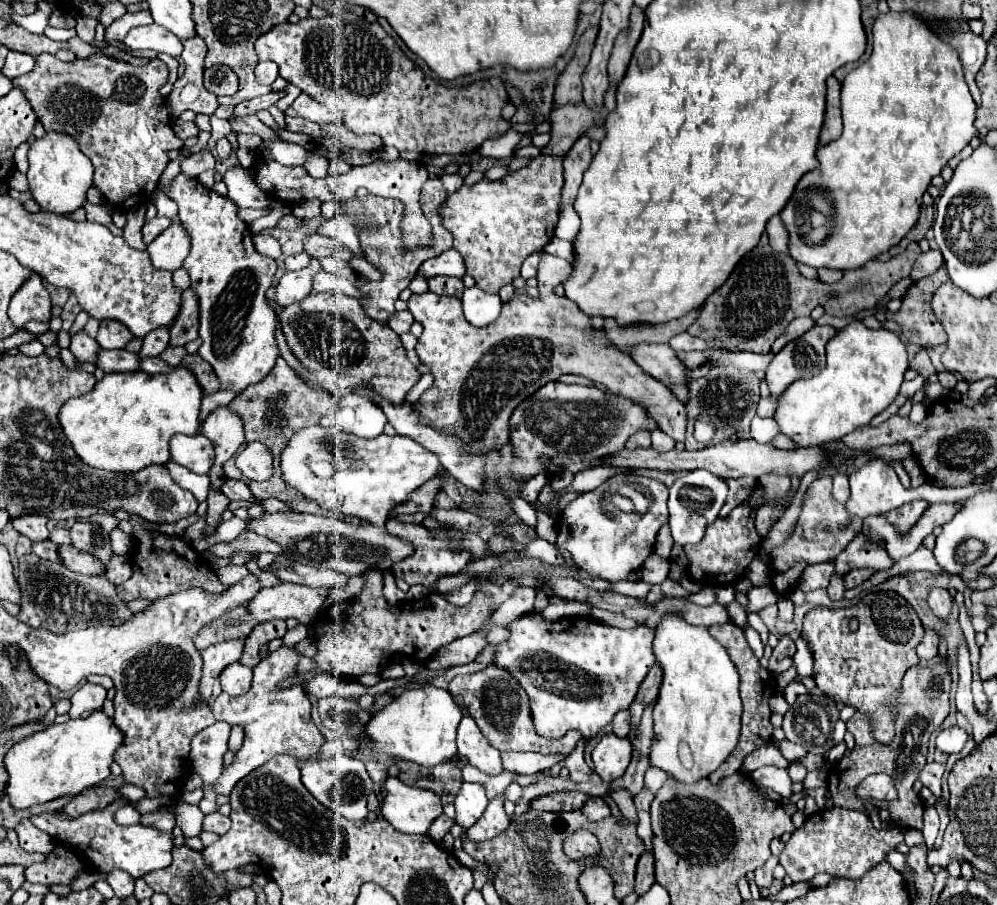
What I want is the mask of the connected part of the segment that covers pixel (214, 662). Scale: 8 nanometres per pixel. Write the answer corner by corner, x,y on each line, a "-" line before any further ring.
236,639
236,641
216,643
200,651
202,653
202,677
200,677
202,701
210,699
212,685
218,679
220,671
230,663
236,663
242,655
242,649
244,649
244,639

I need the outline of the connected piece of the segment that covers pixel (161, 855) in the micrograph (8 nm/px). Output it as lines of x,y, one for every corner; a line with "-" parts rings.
112,803
104,811
94,811
86,813
78,819
68,819
62,817
60,811
54,813
42,813
32,817
32,823
48,833
54,841
66,841
70,849
82,851
84,859
90,859
92,867
101,872
114,871
120,869
129,873
134,879
146,875
148,871
156,871
162,867
168,867
172,863
172,847
174,847
174,835
162,833
156,827
148,825
132,825
132,827
120,827
114,823
112,815
120,807
118,803

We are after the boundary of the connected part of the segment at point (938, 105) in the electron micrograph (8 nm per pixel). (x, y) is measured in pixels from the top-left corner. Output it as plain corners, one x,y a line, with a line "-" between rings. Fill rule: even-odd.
908,11
878,15
872,33
872,57
852,69
842,83
842,135
836,141
818,147
816,159
820,167
800,179
792,196
796,197
780,213
788,231
788,251
794,251
790,255
794,261
814,269
858,269
898,245
918,221
922,195
926,193
930,179
940,175
942,167
978,135
974,127
974,99
964,81
958,53
950,45
940,41
918,15
-
807,189
822,191
834,203
834,229
822,245
802,245
802,239
796,233
794,207

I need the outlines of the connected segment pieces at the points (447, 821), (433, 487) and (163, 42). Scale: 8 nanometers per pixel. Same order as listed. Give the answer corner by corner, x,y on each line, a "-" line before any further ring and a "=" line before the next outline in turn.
440,815
438,819
434,819
434,823
430,825
430,829
428,829
428,835
432,837
432,841
436,841
436,843
440,843
442,841
442,837
450,831
450,827
454,825
454,821
448,817
448,815
=
432,477
430,481
426,481
426,485
422,485
422,489
414,491
414,495
410,495
410,501
404,501
402,505
398,505
394,509
394,513
390,513
390,517
396,515
404,515
404,513
430,513
432,511
432,499
436,497
436,493
442,489
442,481
440,477
=
156,23
132,27
128,31
128,35
124,37
124,43
132,51
150,49
156,53
168,53
172,57
180,57
180,53
182,53
182,41
174,33
170,33
168,29
162,29

